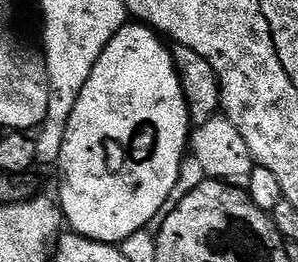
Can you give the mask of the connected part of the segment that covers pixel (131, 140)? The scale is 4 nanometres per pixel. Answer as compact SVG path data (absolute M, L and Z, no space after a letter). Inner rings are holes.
M128 22L114 37L108 46L104 46L104 54L96 58L96 66L92 66L92 74L88 74L88 82L84 82L84 90L80 90L80 98L76 98L76 106L72 110L72 118L68 118L68 130L64 134L64 146L60 150L57 171L62 171L62 189L57 199L65 223L69 231L76 236L83 236L101 244L120 246L132 234L146 230L150 216L156 214L157 208L162 206L172 191L179 177L180 164L188 152L188 141L191 139L192 125L190 122L190 106L186 103L186 95L182 89L182 77L178 75L178 67L174 64L174 53L168 47L167 41L153 28L142 22Z

